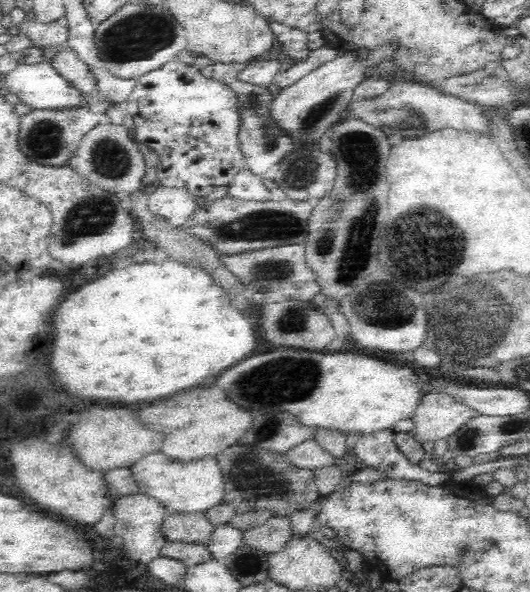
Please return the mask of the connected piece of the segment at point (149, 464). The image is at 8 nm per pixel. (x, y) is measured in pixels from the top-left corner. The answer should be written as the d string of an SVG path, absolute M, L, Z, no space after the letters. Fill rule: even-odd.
M162 452L146 454L131 466L139 492L157 498L166 508L174 512L200 512L221 504L224 494L224 478L216 458L204 456L198 462L184 463L168 458Z

